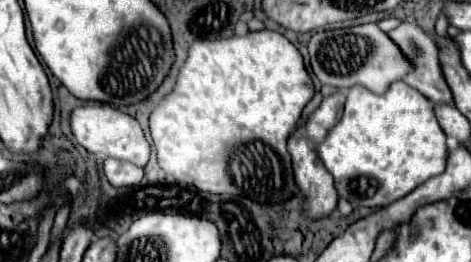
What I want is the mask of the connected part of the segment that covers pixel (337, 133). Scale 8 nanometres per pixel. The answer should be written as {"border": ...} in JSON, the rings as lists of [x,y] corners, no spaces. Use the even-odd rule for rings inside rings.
{"border":[[[393,82],[387,94],[379,96],[365,86],[351,86],[347,92],[345,112],[339,124],[327,134],[327,138],[317,148],[321,162],[335,178],[337,194],[349,200],[353,206],[383,208],[391,202],[407,196],[425,180],[441,174],[447,162],[447,144],[441,126],[437,124],[433,102],[421,92],[407,86],[405,82]]]}

